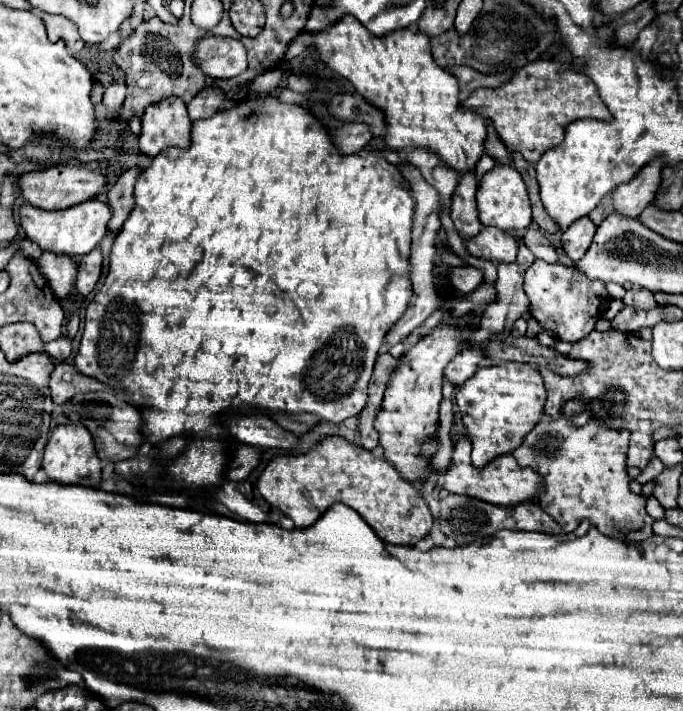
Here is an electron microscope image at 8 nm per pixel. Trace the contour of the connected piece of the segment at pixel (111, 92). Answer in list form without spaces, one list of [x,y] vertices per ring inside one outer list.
[[[114,63],[112,65],[112,77],[114,77],[114,83],[104,91],[104,99],[102,99],[102,105],[108,109],[110,115],[114,115],[114,119],[120,115],[120,109],[122,109],[122,103],[126,99],[126,85],[124,85],[124,77],[118,73],[118,67]]]

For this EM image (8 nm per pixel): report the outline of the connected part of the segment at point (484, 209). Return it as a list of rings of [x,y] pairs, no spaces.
[[[496,165],[488,173],[484,173],[476,193],[476,205],[478,205],[478,217],[482,225],[494,225],[502,231],[518,233],[532,223],[528,191],[522,175],[516,171],[514,165]]]

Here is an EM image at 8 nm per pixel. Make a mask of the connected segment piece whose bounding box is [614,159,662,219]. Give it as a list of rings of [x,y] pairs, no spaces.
[[[662,159],[650,161],[640,173],[614,189],[614,207],[616,213],[638,219],[644,207],[656,199],[662,185]]]

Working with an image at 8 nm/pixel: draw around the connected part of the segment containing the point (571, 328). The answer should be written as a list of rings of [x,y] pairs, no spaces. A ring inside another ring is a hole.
[[[536,259],[534,265],[528,267],[524,291],[530,301],[528,309],[536,317],[536,321],[546,331],[554,333],[560,341],[570,343],[580,341],[594,329],[610,299],[604,283],[586,279],[580,271],[574,271],[574,267],[562,267],[558,263],[546,263],[542,259]]]

